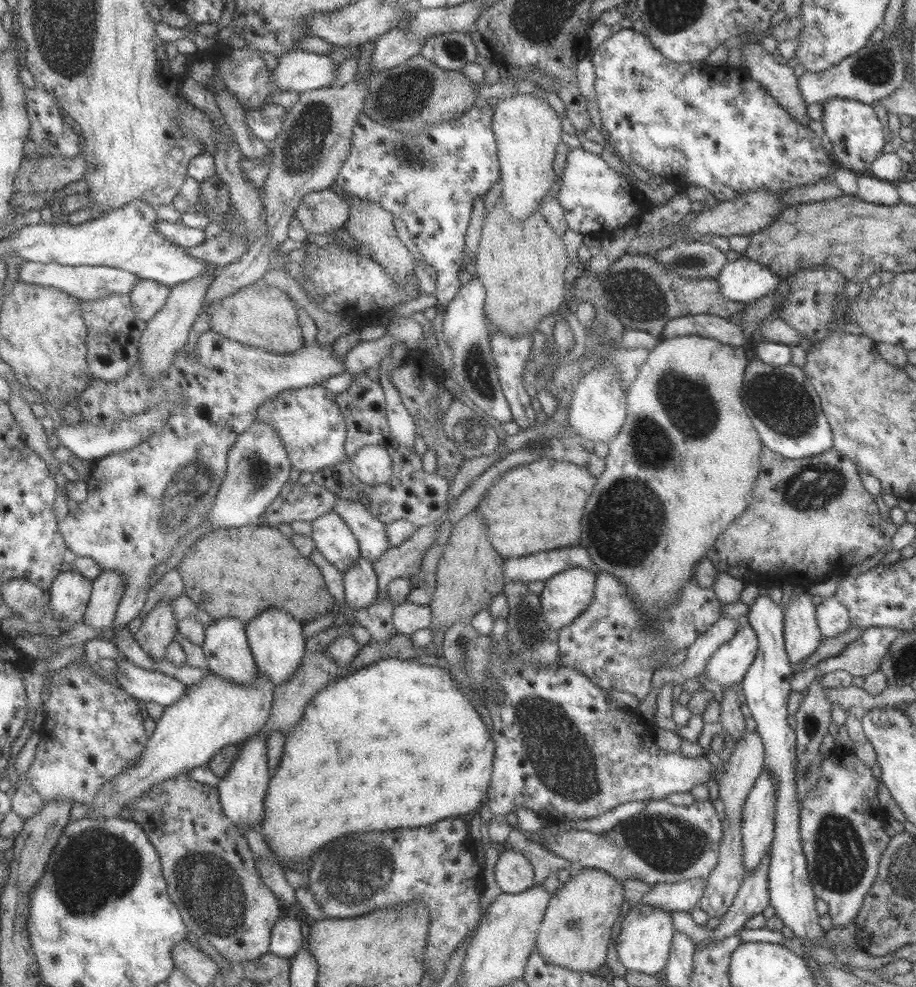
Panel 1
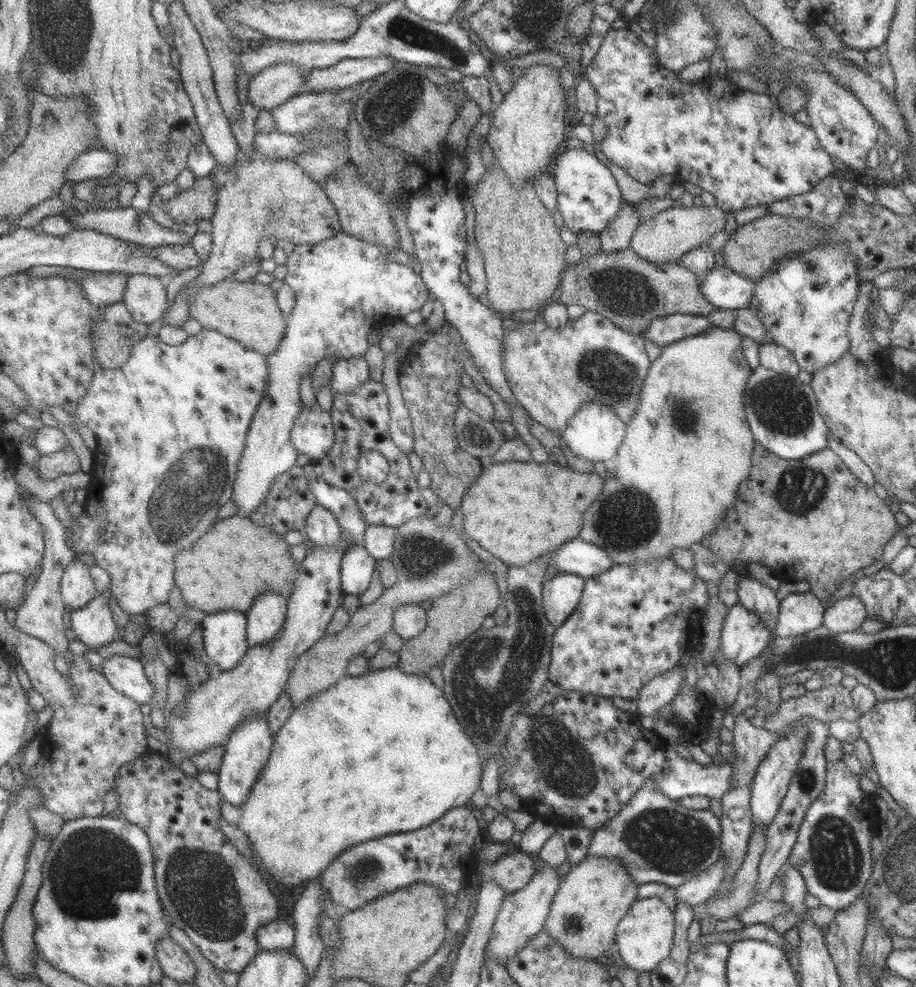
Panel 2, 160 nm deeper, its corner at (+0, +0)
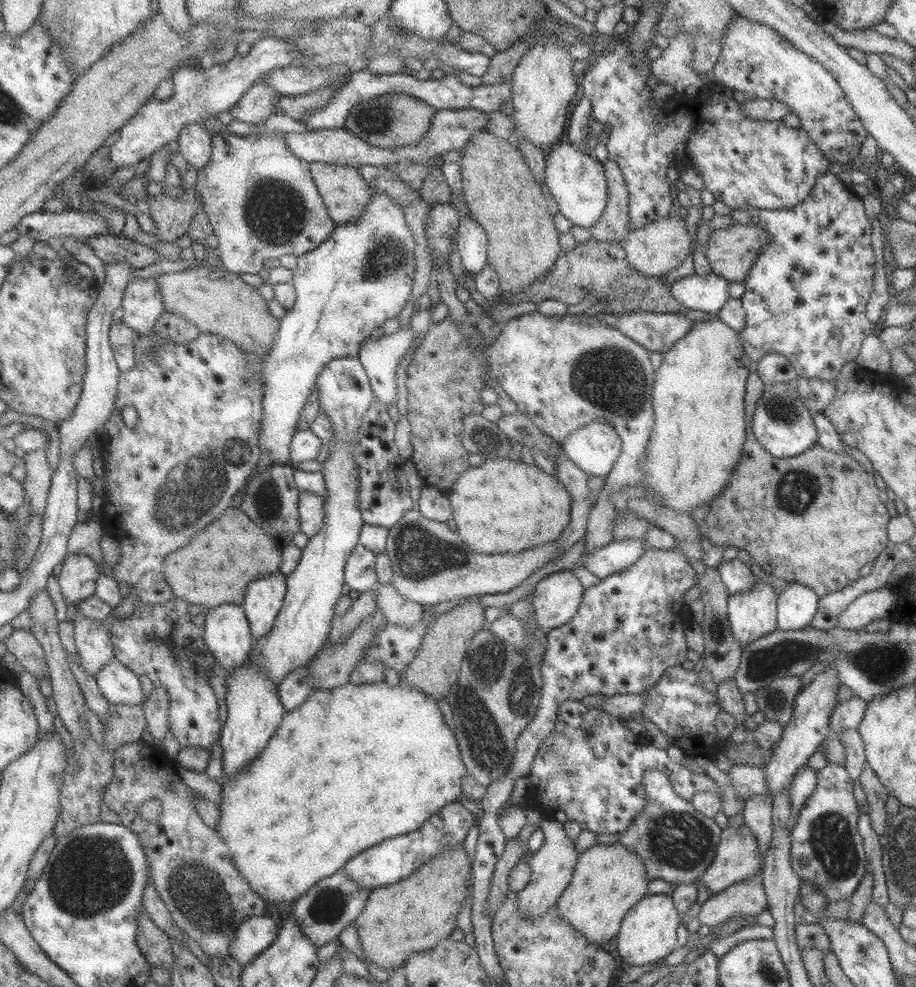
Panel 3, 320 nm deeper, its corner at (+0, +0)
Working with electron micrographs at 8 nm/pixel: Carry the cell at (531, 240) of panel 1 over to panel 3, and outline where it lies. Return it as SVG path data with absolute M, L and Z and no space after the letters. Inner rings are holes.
M487 130L474 132L460 151L461 160L457 164L461 171L462 196L468 212L484 228L488 240L487 263L497 273L502 295L520 292L522 288L541 278L543 273L551 269L561 252L557 241L558 231L545 205L539 183L533 178L518 149Z

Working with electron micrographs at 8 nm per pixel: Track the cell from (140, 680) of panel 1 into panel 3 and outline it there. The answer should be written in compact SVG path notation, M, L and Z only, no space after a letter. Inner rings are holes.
M117 657L96 674L98 685L113 704L143 705L145 696L141 678L127 668Z

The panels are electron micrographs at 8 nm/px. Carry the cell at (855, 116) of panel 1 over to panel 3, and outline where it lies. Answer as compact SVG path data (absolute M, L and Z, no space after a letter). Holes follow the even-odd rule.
M739 15L731 20L721 42L721 54L712 69L714 82L731 91L743 92L750 99L775 100L783 103L789 113L793 113L800 122L800 127L807 133L811 142L822 152L829 162L845 164L859 154L859 146L867 136L859 117L851 109L845 95L823 66L813 58L795 49L789 42L783 42L779 34L775 34L769 26L747 20Z

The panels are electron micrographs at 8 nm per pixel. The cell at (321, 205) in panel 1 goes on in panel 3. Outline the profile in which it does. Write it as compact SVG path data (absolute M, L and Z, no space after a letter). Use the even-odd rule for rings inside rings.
M223 127L211 136L213 156L207 168L198 171L196 190L204 202L204 212L217 236L223 266L237 274L259 274L267 260L285 254L303 256L322 245L337 228L323 195L319 192L310 163L299 158L287 142L287 133L261 132L237 136Z

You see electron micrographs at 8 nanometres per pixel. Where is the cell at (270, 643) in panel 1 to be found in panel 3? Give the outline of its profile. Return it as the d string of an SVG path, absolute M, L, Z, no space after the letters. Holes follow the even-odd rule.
M281 572L263 576L253 582L250 588L242 605L250 619L252 634L259 640L272 632L277 617L286 604L287 577Z

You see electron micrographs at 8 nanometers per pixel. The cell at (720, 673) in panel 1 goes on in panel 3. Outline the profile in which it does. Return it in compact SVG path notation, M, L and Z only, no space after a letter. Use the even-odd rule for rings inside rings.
M759 579L747 592L728 595L731 636L740 647L777 629L776 597L773 588Z

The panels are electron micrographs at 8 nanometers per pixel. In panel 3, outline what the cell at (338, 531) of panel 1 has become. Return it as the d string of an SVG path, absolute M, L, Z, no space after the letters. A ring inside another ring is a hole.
M302 491L301 496L299 513L301 514L302 531L309 538L315 538L327 520L326 503L323 497L309 491Z

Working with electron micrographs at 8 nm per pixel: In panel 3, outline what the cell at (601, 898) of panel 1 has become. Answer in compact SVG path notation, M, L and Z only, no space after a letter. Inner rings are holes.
M619 843L594 844L578 855L571 880L554 906L558 910L560 919L567 921L573 929L583 933L589 942L601 945L616 936L624 914L648 893L649 881L643 861L632 850Z

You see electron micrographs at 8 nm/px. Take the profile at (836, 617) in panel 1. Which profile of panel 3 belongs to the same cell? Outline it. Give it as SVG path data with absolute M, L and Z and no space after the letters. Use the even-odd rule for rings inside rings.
M886 586L861 594L837 618L841 629L860 630L878 618L890 618L895 597Z

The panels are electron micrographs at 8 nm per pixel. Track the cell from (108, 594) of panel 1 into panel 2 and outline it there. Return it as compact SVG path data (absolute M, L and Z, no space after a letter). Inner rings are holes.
M111 588L87 606L71 611L72 629L87 650L97 651L120 638L120 627L110 607Z

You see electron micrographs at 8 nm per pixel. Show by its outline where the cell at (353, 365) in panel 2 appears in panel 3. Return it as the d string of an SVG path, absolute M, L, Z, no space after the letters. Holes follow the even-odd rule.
M360 357L340 358L326 365L320 374L316 385L320 394L320 410L328 416L333 429L333 440L330 444L329 456L322 463L322 473L325 474L327 498L327 520L315 538L310 538L309 545L303 549L301 561L293 574L287 577L288 593L286 604L277 617L274 629L267 636L256 640L253 651L247 663L251 663L265 671L279 686L289 673L310 664L311 660L329 643L334 618L338 614L337 605L340 598L347 592L346 567L353 550L360 544L363 528L366 526L360 508L360 468L354 455L354 440L360 435L365 414L376 401L370 375L366 371Z

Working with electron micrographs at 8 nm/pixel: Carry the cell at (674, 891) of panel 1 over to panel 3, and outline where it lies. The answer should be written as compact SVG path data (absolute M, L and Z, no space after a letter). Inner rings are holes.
M744 824L720 832L715 858L700 877L711 895L760 872L756 844L755 835Z

